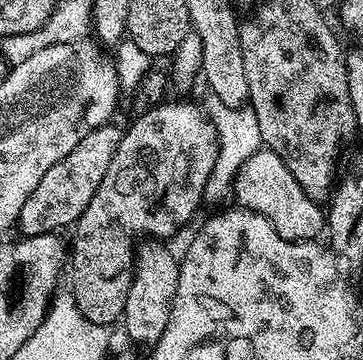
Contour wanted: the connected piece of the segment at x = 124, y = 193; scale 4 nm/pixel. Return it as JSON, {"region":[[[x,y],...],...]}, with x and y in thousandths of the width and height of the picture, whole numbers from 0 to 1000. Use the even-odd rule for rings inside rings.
{"region":[[[446,283],[427,289],[441,289],[441,294],[399,308],[361,353],[347,353],[339,361],[339,386],[333,400],[322,400],[322,422],[311,422],[311,444],[300,444],[300,478],[289,478],[289,500],[278,500],[278,511],[267,511],[267,533],[256,533],[256,556],[245,556],[245,578],[234,578],[234,589],[223,589],[223,600],[207,614],[201,631],[207,664],[193,664],[190,672],[190,761],[196,750],[190,797],[207,825],[207,850],[223,878],[262,903],[303,908],[314,900],[311,894],[325,897],[336,886],[344,822],[355,822],[355,789],[361,786],[361,769],[372,761],[377,667],[391,664],[397,656],[449,656],[438,650],[455,647],[457,639],[471,650],[488,647],[493,617],[521,614],[534,600],[537,581],[551,578],[559,567],[565,511],[590,467],[590,444],[595,444],[601,428],[601,378],[562,297],[548,283],[545,289],[537,283]]]}

